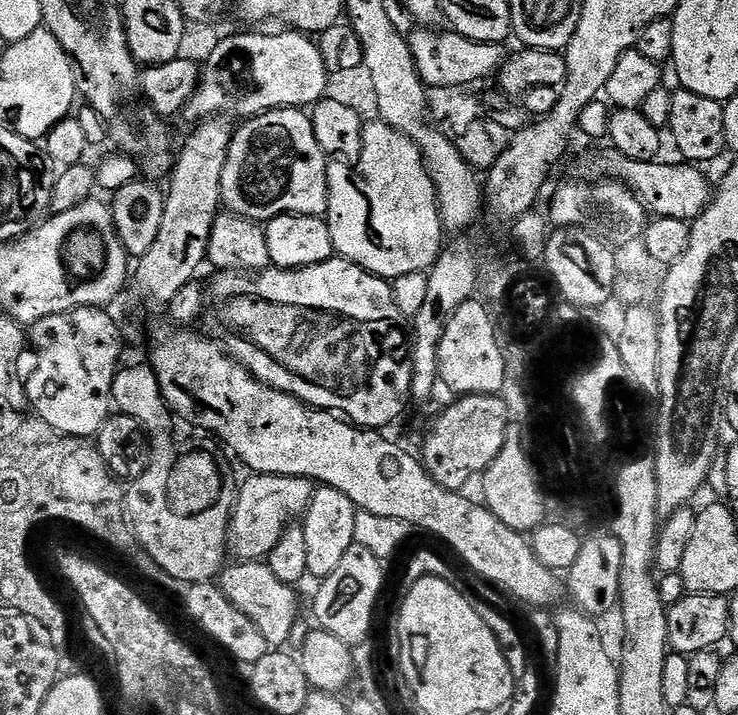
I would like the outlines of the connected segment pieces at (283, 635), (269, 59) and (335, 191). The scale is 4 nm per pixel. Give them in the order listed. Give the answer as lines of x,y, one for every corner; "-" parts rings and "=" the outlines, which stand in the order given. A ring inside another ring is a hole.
229,563
219,573
218,587
235,608
242,610
242,614
246,614
246,618
250,618
250,622
254,622
254,626
258,628
258,634
262,634
262,638
266,638
268,645
284,646
288,644
290,630
298,618
296,590
293,585
278,582
278,578
274,578
274,570
270,570
267,563
=
244,30
241,36
228,36
212,48
208,61
198,72
198,87
186,104
186,112
195,118
212,118
217,114
225,117
251,118
276,108
299,108
311,106
325,99
328,91
329,73
320,53
319,43
311,35
295,30
280,30
277,36
255,36
255,31
=
379,118
365,123
360,157
358,157
351,166
344,162
329,163
328,214
326,219
335,255
350,261
351,264
358,265
359,268
366,269
367,272
373,272
376,276
381,276
383,280
389,282
397,280
402,274
414,274
415,272
427,273
432,265
436,263
438,257
440,257
441,251
446,244
446,241
444,241
446,229
440,222
440,207
436,205
436,187
424,165
424,155
420,153
420,148
409,136
403,136
401,132
394,130
389,124
384,123
384,121

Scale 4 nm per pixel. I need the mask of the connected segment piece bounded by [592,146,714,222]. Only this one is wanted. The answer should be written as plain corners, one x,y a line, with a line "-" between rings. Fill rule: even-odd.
605,146
601,152
592,156
592,168
595,175
609,180
618,180
625,184
635,196
644,203
645,209
653,217
678,218
693,221
704,213
708,201
712,198
713,185
703,176
699,167
688,162
680,164
660,164
656,160
650,162
634,162
634,158
626,158
616,148

